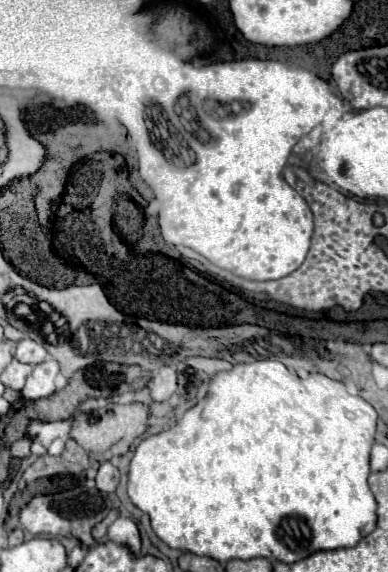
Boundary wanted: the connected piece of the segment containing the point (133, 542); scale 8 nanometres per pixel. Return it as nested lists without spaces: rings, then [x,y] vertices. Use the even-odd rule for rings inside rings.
[[[118,517],[110,527],[108,527],[108,539],[114,543],[122,543],[124,547],[130,547],[134,555],[140,553],[140,533],[138,527],[132,519],[128,517]]]

